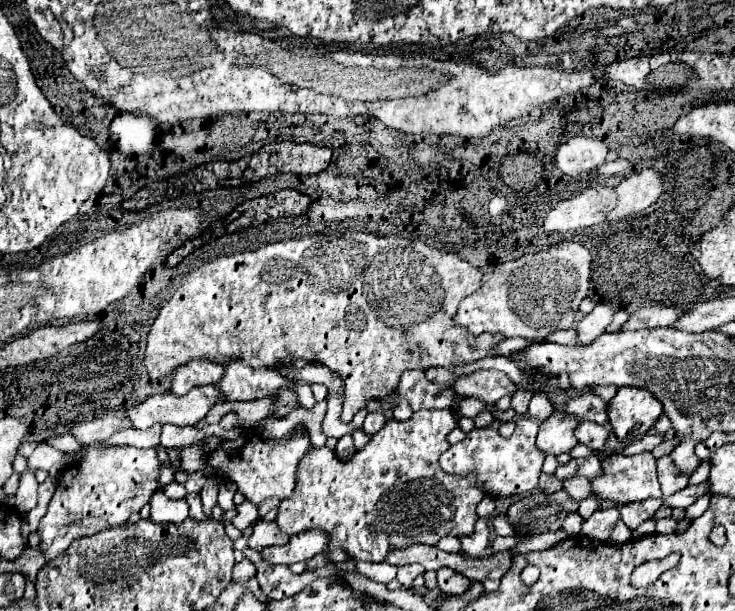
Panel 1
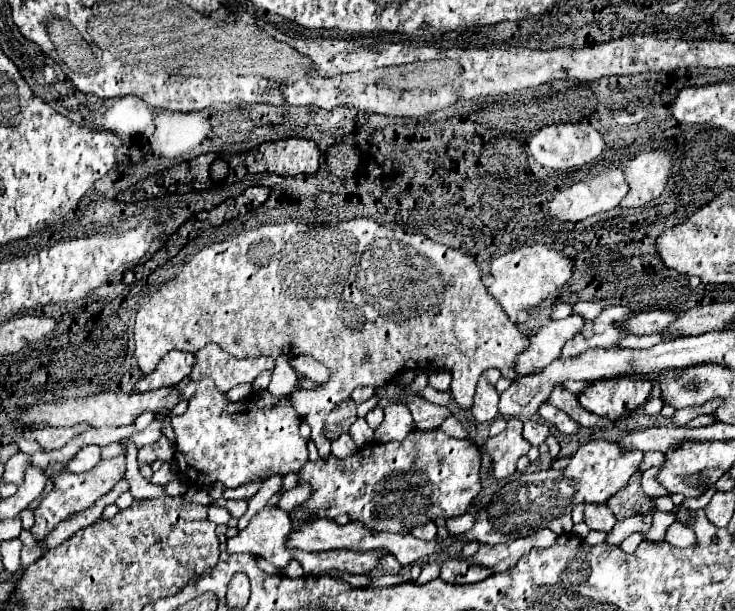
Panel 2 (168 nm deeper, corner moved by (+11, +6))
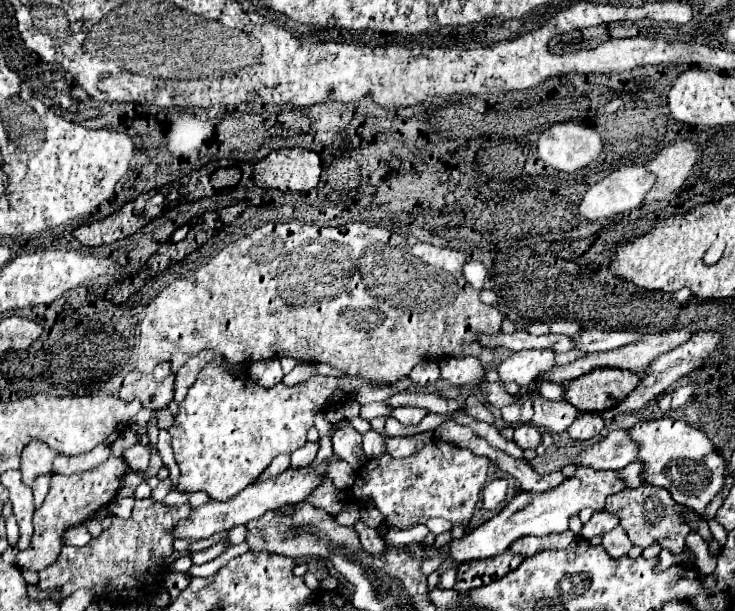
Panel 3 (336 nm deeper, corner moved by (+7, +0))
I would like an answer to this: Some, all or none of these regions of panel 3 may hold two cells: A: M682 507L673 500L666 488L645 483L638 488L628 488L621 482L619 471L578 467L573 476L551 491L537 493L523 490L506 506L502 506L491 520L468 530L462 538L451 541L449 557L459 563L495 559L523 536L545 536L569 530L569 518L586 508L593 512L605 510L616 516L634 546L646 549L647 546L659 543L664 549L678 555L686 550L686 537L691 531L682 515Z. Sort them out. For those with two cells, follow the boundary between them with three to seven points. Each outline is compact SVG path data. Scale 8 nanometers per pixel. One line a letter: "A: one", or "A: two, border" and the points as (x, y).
A: two, border (627, 487), (612, 493), (604, 502), (605, 509)

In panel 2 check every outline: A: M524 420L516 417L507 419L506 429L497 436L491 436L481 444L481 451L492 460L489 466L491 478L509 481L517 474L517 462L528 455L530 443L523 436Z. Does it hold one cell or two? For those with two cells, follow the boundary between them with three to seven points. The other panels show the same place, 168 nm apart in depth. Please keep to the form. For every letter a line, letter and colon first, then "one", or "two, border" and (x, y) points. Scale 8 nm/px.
A: one

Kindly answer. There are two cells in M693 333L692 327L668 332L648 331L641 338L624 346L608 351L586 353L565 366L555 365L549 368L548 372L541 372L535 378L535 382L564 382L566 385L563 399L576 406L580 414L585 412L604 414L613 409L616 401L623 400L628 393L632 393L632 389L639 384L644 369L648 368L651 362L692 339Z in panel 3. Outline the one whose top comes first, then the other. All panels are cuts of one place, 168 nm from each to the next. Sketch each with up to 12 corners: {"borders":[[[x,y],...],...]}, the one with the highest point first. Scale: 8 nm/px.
{"borders":[[[694,328],[648,331],[632,343],[586,353],[541,372],[568,383],[595,368],[642,375],[658,356],[692,339]],[[595,368],[569,380],[563,399],[604,414],[639,384],[641,375]]]}

